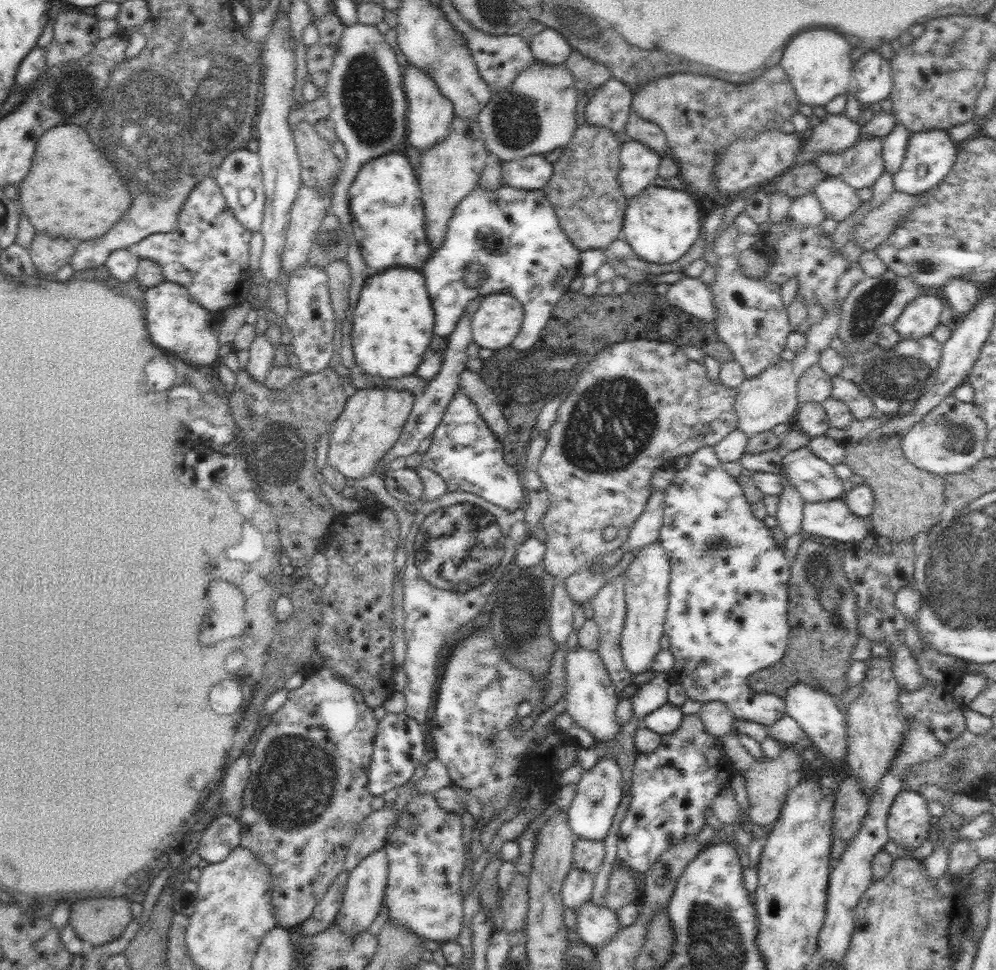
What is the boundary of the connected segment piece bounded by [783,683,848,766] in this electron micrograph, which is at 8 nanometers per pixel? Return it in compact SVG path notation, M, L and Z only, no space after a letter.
M794 683L787 690L787 695L783 699L785 702L785 712L792 716L802 730L812 741L812 745L822 751L834 765L844 766L848 753L847 744L847 720L843 708L838 706L838 701L830 693L816 686Z

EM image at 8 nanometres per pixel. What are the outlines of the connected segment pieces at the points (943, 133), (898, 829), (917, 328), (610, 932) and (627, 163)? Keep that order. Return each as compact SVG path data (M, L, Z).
M933 128L910 135L907 151L900 168L893 174L895 190L910 195L920 195L928 192L945 179L957 159L959 144L954 143L947 130Z
M902 790L890 807L887 818L889 840L905 850L916 850L924 840L933 837L927 801L910 790Z
M922 292L914 298L893 325L900 339L921 340L932 335L940 322L944 308L940 298L932 292Z
M588 901L577 914L577 934L593 948L606 946L621 928L617 911L606 906L598 907Z
M638 140L621 143L620 152L619 181L628 199L656 180L662 156Z

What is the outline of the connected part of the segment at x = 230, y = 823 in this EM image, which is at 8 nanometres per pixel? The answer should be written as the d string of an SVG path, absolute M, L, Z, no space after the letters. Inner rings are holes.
M221 813L202 832L197 852L209 863L222 862L241 844L239 819Z

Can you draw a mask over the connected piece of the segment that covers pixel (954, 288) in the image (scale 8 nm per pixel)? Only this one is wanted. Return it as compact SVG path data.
M950 279L944 286L947 307L954 313L954 322L968 315L978 303L978 284L964 279Z

